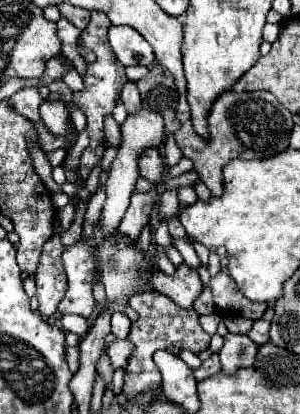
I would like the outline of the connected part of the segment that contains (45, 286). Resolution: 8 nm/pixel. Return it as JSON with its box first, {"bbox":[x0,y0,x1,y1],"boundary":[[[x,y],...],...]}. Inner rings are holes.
{"bbox":[35,236,67,316],"boundary":[[[53,236],[45,242],[41,250],[41,260],[37,264],[35,282],[37,282],[37,300],[39,312],[43,316],[51,316],[57,312],[57,306],[67,290],[67,278],[61,264],[63,244],[59,236]]]}

